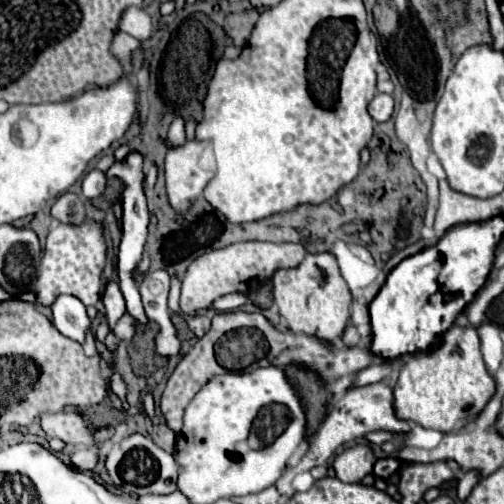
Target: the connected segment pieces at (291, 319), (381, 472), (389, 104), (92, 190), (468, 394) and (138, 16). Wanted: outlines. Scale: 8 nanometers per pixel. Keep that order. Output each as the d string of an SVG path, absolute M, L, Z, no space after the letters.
M307 253L299 267L277 269L273 275L273 295L279 313L287 319L291 331L323 337L323 341L335 341L341 337L349 319L351 293L339 273L333 253Z
M385 457L385 459L379 459L379 461L375 463L375 467L373 467L373 475L375 475L375 477L387 479L387 477L391 477L401 465L405 465L405 461L397 459L397 457Z
M377 93L369 103L369 115L381 123L381 121L387 121L391 113L393 113L393 97L387 93Z
M99 169L89 171L83 179L83 195L87 199L95 199L103 193L103 189L105 189L105 173Z
M453 325L447 333L443 333L441 345L437 345L435 349L427 349L427 351L419 353L417 365L405 365L401 369L401 375L399 375L393 391L395 391L397 417L415 421L427 429L437 429L443 433L457 433L459 429L469 429L473 425L475 417L479 415L479 411L487 405L487 401L495 393L495 381L487 373L485 361L481 357L477 331L471 327Z
M127 7L121 15L119 29L133 35L135 39L149 39L151 37L151 19L139 7Z

